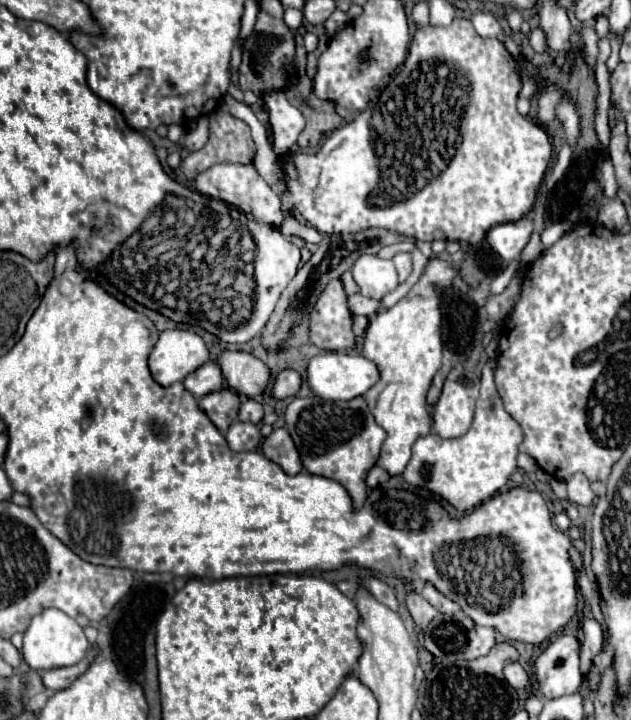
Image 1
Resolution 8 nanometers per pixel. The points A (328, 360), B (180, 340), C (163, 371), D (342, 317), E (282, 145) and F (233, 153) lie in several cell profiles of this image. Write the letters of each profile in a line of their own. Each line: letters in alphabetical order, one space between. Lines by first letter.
A
B C
D
E
F

